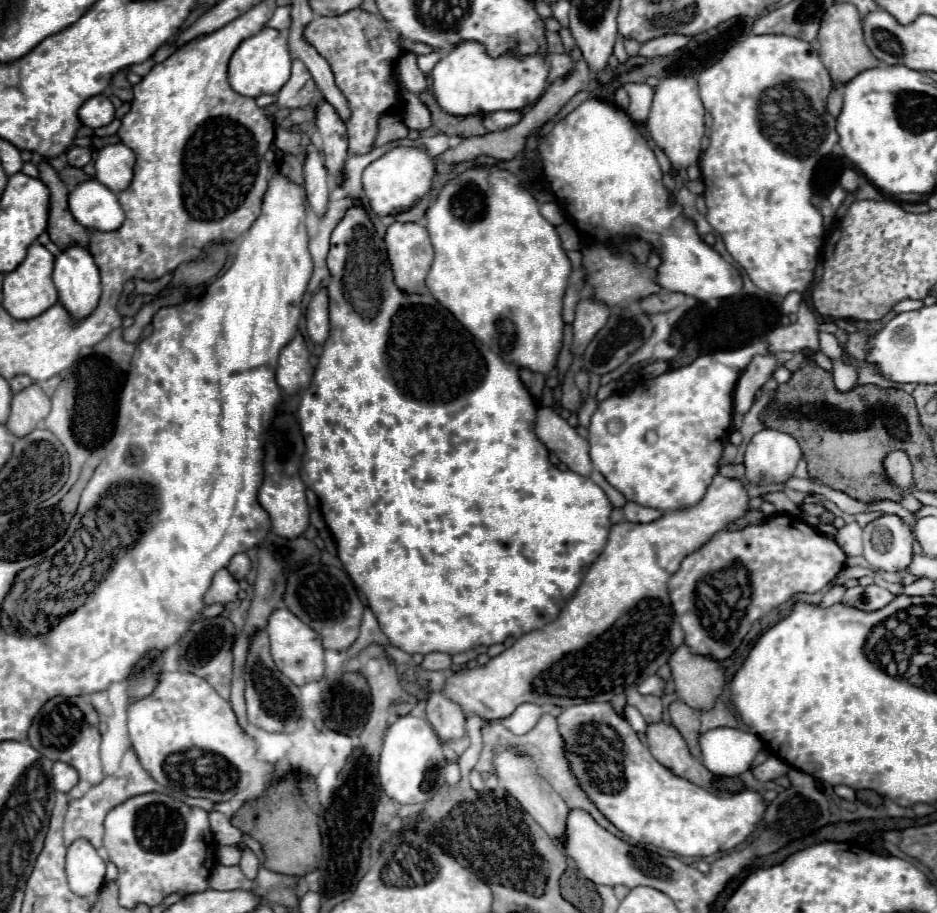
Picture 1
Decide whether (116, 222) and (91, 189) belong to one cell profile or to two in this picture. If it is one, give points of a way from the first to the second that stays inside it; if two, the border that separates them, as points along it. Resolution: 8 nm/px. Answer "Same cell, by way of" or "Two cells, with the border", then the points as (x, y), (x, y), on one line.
Same cell, by way of (109, 202)

